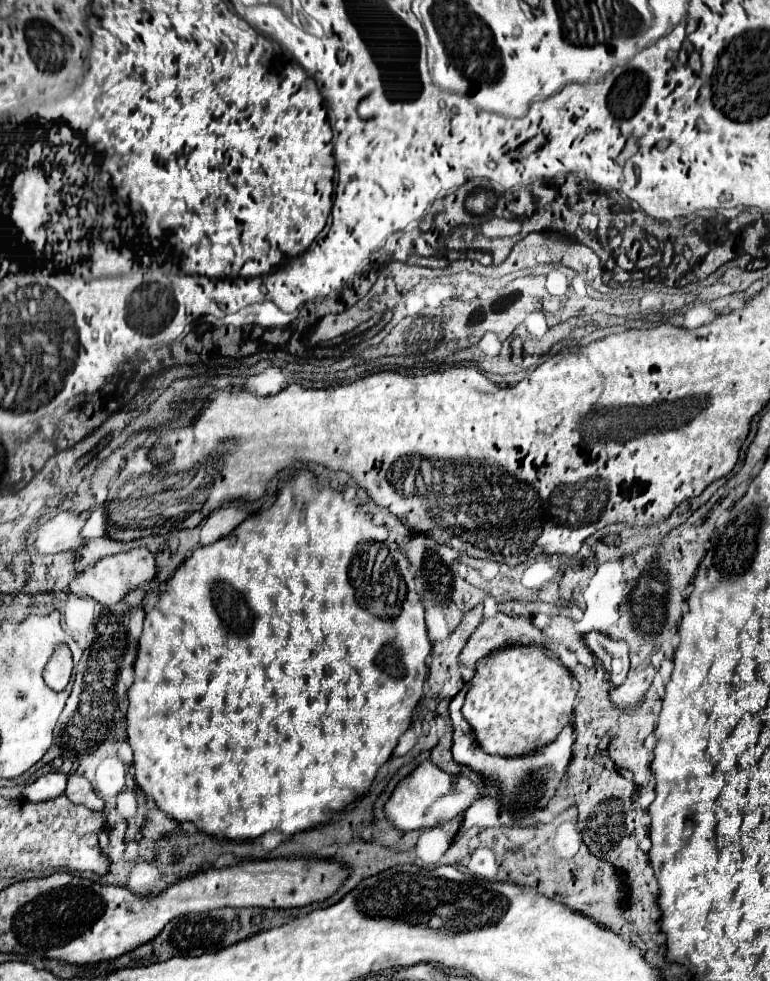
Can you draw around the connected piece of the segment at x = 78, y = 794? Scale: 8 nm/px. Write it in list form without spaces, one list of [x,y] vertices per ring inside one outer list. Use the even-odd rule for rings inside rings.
[[[68,775],[68,785],[66,785],[66,795],[78,805],[86,805],[92,811],[104,809],[104,801],[94,793],[90,781],[82,775]]]

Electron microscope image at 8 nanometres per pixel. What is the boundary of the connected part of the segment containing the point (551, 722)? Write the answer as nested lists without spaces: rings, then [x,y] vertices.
[[[508,645],[498,649],[476,667],[476,675],[466,685],[468,693],[462,713],[478,745],[488,755],[530,755],[552,743],[564,725],[574,725],[576,679],[542,647],[524,651],[522,645]]]

